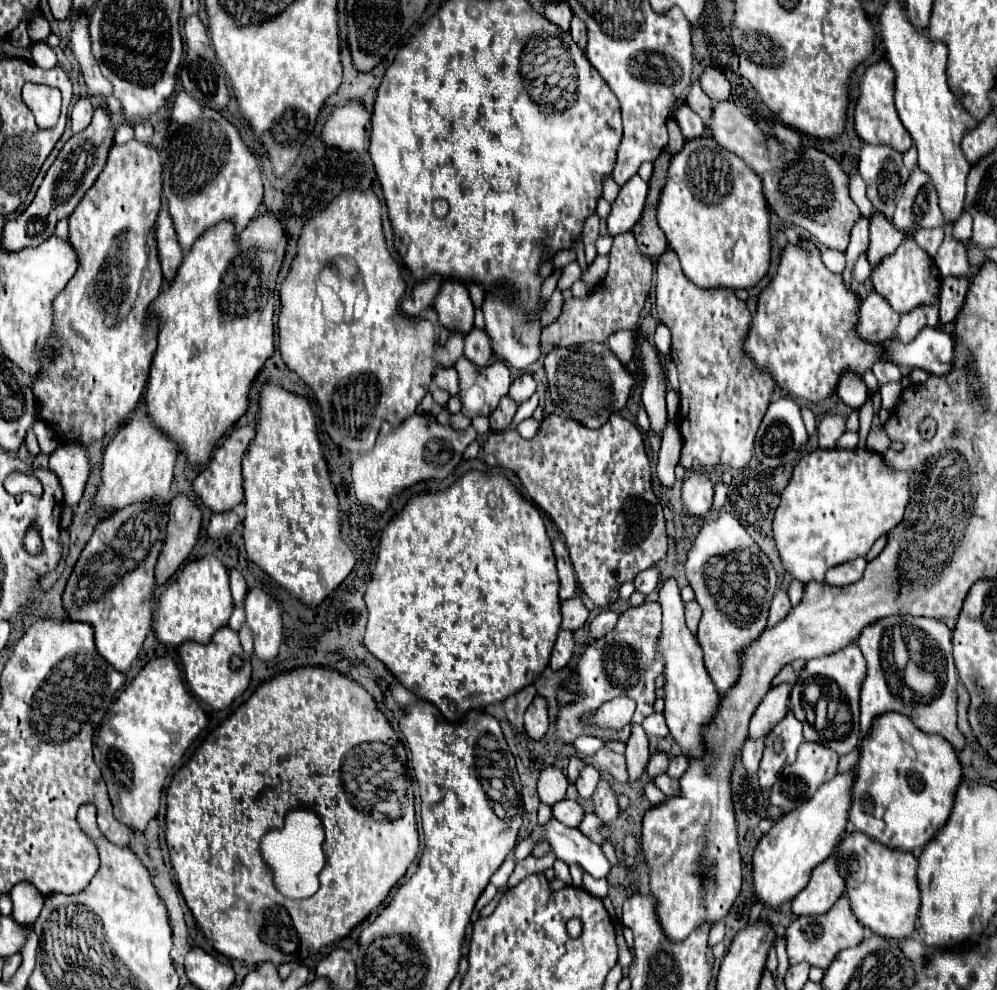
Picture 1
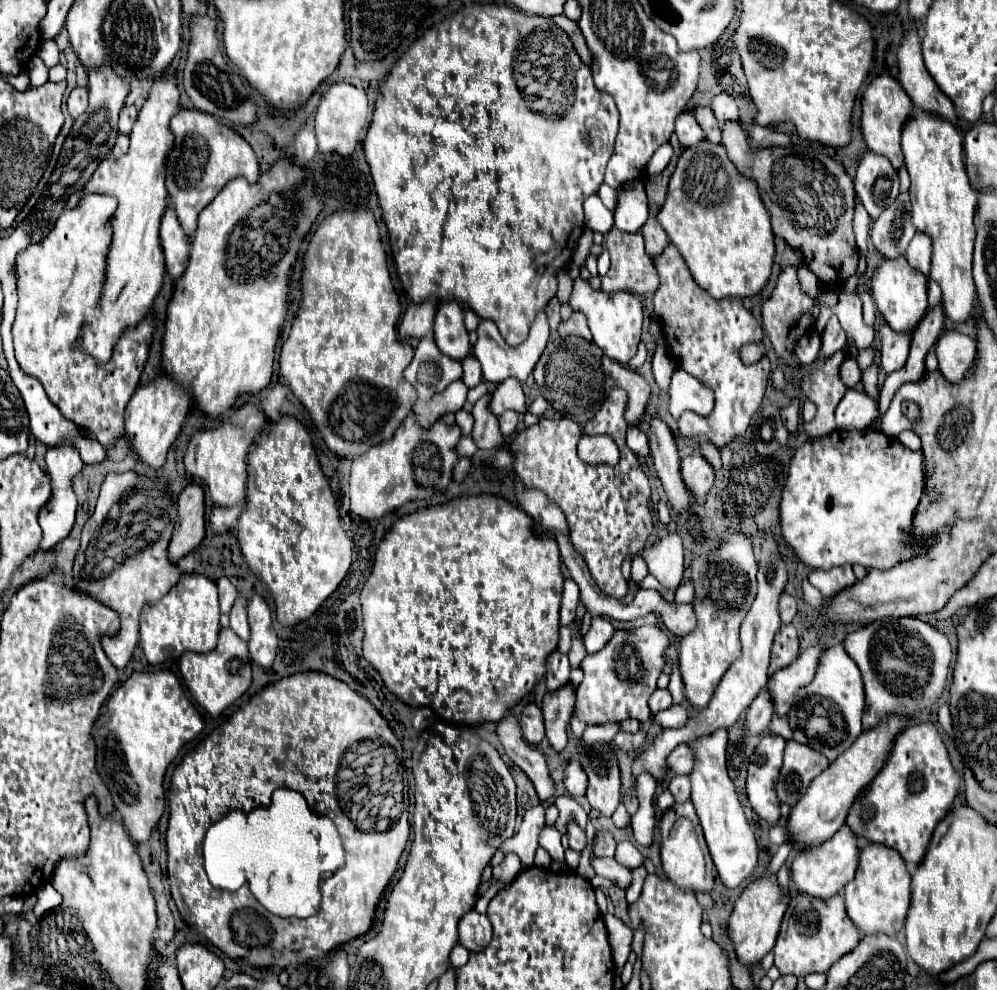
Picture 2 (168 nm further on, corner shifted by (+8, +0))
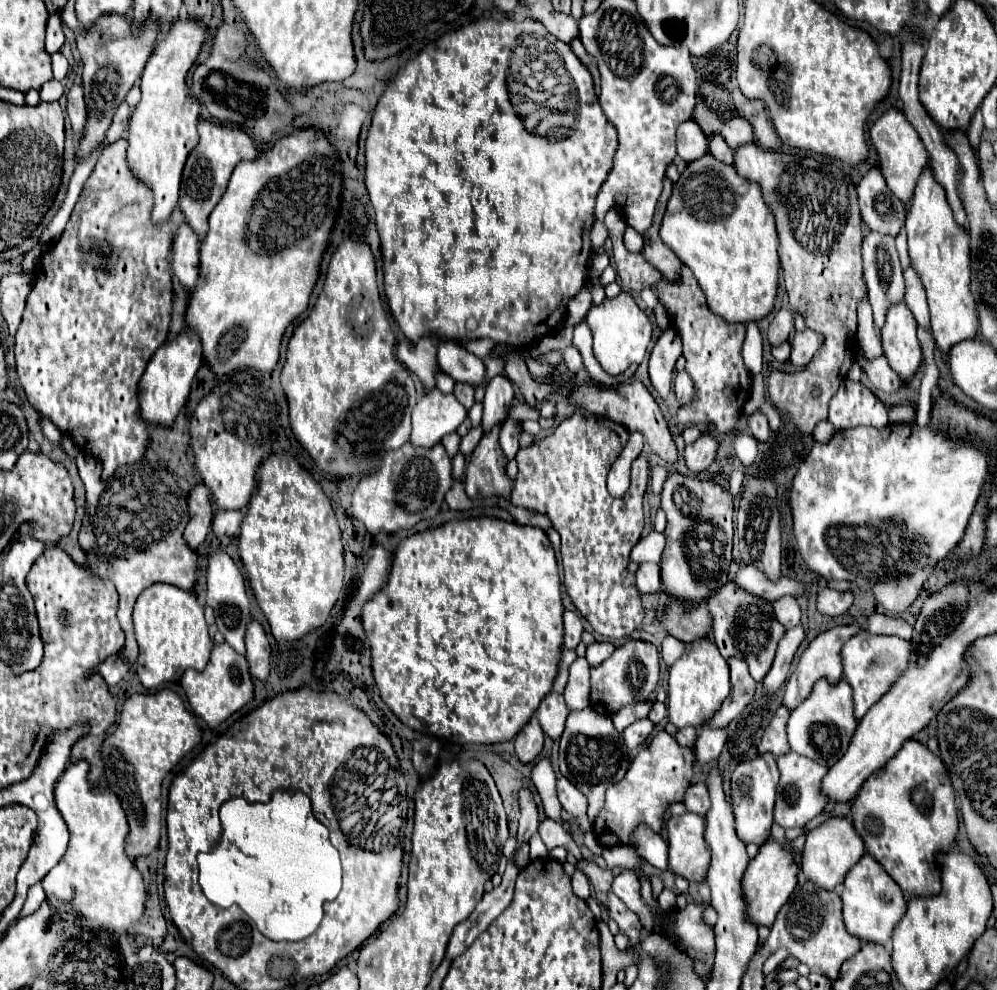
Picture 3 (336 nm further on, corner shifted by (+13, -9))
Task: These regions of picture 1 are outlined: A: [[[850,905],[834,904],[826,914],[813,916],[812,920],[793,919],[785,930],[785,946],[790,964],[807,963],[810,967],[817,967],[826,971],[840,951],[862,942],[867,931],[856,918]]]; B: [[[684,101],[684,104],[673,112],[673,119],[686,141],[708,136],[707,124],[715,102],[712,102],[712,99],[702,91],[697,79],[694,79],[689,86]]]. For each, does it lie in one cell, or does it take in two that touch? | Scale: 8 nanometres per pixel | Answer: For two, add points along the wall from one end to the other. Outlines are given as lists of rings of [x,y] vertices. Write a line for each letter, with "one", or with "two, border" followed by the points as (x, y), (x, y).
A: one
B: two, border (684, 103), (695, 113), (706, 124)

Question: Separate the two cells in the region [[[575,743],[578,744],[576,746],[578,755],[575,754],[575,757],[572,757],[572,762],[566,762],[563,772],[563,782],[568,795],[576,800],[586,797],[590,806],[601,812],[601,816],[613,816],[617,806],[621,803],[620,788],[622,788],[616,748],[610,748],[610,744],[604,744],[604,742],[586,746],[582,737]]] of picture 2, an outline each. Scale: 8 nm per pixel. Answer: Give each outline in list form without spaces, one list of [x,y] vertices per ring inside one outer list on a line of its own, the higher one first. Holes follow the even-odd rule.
[[[582,737],[575,743],[578,744],[578,755],[575,754],[575,757],[587,777],[585,797],[588,803],[601,812],[601,816],[613,816],[621,803],[622,788],[616,748],[610,748],[610,744],[604,742],[586,746]]]
[[[572,757],[572,762],[566,762],[563,775],[563,782],[568,795],[576,800],[585,797],[588,787],[587,777],[585,770],[577,762],[576,757]]]

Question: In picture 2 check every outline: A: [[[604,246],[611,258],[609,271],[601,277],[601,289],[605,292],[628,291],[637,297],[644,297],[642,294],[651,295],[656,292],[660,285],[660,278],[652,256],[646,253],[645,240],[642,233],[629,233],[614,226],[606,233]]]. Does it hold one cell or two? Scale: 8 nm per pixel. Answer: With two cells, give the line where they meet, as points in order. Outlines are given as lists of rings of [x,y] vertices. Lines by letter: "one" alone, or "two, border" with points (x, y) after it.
A: one

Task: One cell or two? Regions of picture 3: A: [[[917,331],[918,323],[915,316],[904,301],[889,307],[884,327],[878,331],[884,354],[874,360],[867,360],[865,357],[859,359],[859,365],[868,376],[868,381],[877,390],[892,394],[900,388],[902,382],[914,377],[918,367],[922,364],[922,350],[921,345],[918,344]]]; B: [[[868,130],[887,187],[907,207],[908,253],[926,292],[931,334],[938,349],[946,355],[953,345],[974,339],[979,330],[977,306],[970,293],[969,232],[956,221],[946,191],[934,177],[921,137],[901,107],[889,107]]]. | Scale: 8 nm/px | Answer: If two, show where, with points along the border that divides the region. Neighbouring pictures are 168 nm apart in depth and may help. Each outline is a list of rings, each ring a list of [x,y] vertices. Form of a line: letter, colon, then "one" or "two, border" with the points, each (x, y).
A: two, border (884, 353), (888, 364), (902, 381)
B: two, border (929, 166), (926, 165), (920, 171), (910, 200), (906, 205)

